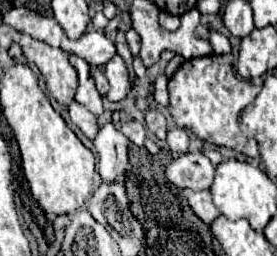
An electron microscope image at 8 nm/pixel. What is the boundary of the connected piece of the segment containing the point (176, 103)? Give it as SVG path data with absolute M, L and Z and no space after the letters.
M209 55L209 57L195 57L185 61L179 71L169 79L169 113L177 127L191 129L199 139L231 147L251 159L259 157L257 141L247 139L239 131L239 113L257 97L259 89L247 81L241 79L231 63L231 57L227 55Z

